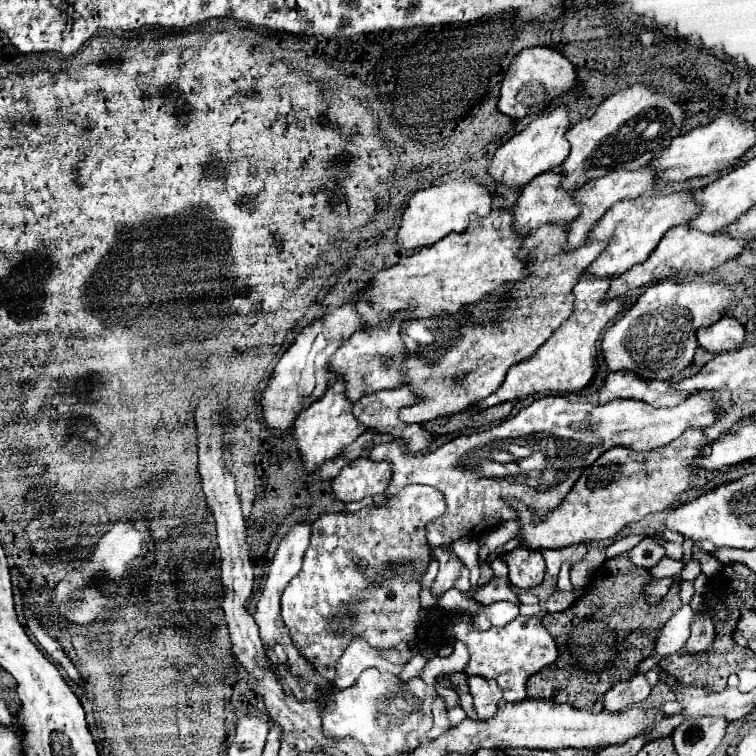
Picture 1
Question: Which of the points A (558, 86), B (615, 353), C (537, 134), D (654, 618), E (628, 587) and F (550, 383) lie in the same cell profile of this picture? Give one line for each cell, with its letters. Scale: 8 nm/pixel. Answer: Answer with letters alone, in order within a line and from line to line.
A
B
C
D E
F

